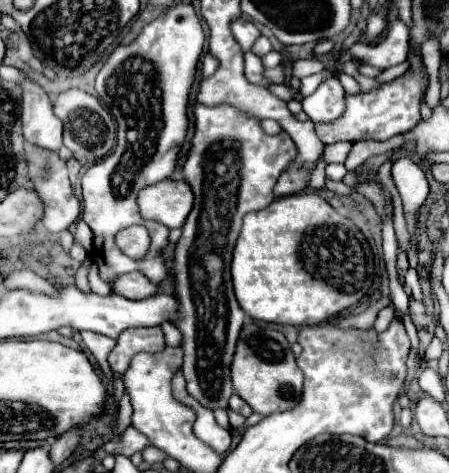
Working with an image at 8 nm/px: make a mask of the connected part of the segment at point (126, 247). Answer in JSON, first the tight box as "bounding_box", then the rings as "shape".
{"bounding_box":[118,225,150,259],"shape":[[[134,225],[118,233],[118,247],[128,256],[140,259],[146,255],[150,245],[149,232],[144,226]]]}

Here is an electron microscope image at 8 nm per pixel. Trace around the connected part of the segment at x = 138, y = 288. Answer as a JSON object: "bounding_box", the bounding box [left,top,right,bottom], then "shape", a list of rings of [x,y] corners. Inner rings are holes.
{"bounding_box":[112,271,160,300],"shape":[[[135,271],[133,274],[124,275],[122,278],[120,276],[116,278],[116,282],[112,284],[112,288],[128,298],[128,300],[144,300],[144,298],[150,298],[154,294],[158,294],[160,286],[150,282],[143,274]]]}

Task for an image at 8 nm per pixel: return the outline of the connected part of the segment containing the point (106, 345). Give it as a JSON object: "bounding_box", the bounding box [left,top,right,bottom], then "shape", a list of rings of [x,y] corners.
{"bounding_box":[80,330,116,380],"shape":[[[85,330],[81,331],[80,334],[85,346],[95,356],[98,365],[104,370],[106,377],[109,377],[112,380],[113,373],[109,367],[107,358],[110,351],[116,345],[116,340],[92,331]]]}

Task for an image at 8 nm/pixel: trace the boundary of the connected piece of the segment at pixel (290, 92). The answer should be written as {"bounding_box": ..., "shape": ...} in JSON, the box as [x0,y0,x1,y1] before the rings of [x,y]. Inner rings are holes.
{"bounding_box":[268,84,298,102],"shape":[[[272,84],[268,90],[285,102],[295,99],[298,93],[294,88],[286,86],[286,84]]]}

